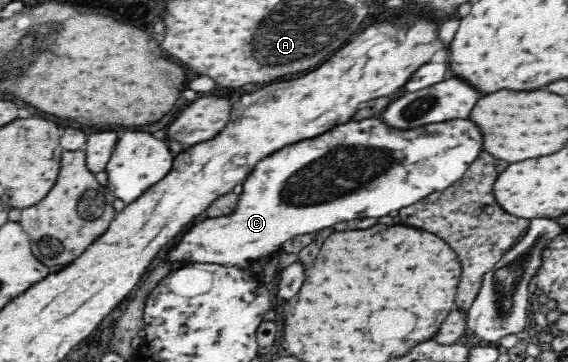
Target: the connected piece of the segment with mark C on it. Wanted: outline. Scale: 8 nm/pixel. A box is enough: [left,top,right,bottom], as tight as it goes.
[163,115,483,275]

